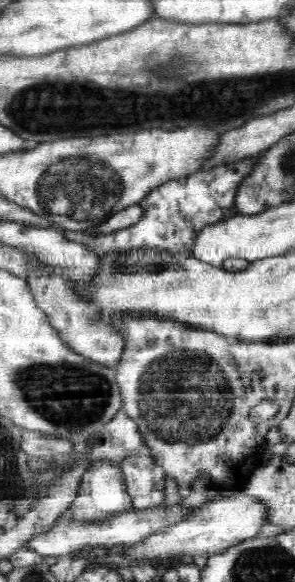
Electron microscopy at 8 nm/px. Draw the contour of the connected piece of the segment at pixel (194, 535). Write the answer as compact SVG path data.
M239 492L236 494L223 493L214 501L200 505L190 516L171 524L159 532L145 536L138 544L129 544L125 549L125 557L133 561L155 561L155 559L177 559L181 555L215 555L228 547L254 538L265 524L265 509L260 502L251 496Z

